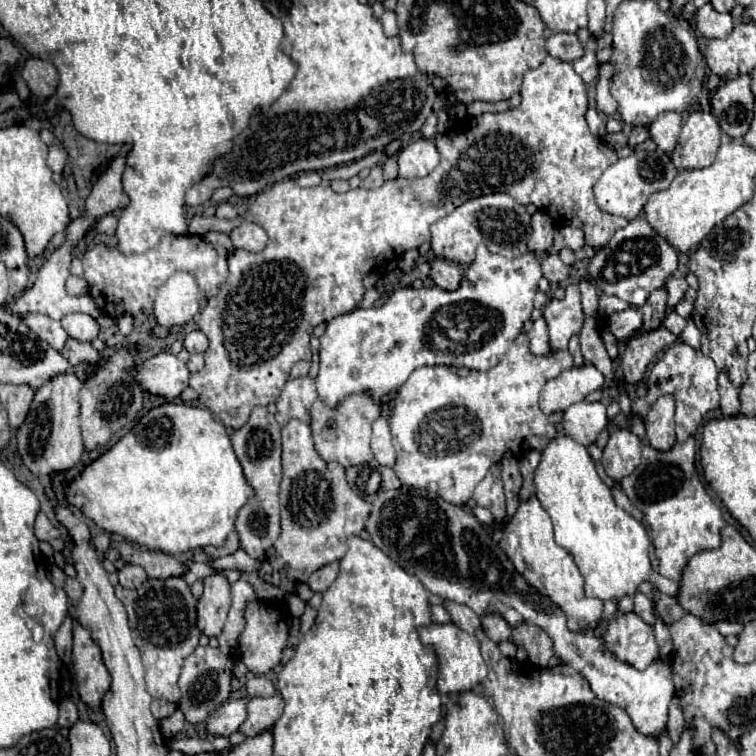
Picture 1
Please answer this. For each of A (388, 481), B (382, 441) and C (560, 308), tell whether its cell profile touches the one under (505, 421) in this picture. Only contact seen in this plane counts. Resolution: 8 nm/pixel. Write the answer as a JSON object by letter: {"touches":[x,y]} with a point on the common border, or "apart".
{"A":{"touches":[396,476]},"B":{"touches":[394,449]},"C":{"touches":[559,349]}}

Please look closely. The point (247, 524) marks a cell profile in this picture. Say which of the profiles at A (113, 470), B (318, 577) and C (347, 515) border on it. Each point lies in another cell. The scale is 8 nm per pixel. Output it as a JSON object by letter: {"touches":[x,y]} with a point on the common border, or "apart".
{"A":{"touches":[243,476]},"B":"apart","C":{"touches":[278,495]}}

